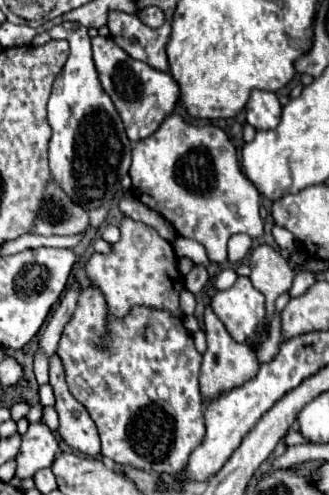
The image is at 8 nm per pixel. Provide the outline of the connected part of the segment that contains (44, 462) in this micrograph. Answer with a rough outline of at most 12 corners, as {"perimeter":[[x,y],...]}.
{"perimeter":[[29,423],[17,477],[51,467],[59,443],[45,423]]}

